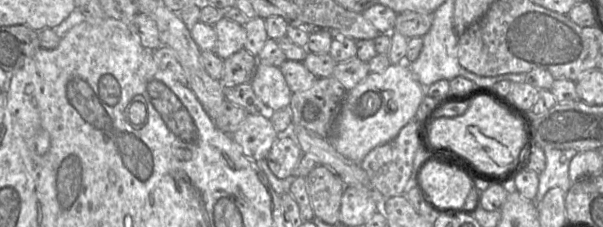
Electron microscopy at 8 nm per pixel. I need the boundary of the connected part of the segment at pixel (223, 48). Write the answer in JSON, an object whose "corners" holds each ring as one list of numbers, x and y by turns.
{"corners":[[222,17,213,27,217,34,214,53,222,60,226,60,236,52,244,49,247,33,243,26]]}

